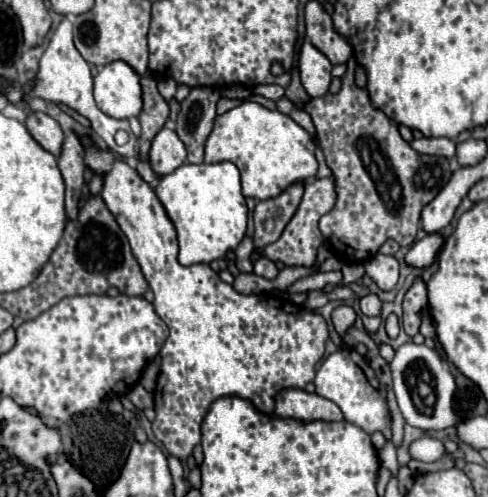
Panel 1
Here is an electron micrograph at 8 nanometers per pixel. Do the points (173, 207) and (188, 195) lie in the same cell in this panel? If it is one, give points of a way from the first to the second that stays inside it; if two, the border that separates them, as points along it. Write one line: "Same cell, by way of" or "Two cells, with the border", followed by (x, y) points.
Same cell, by way of (183, 204)

